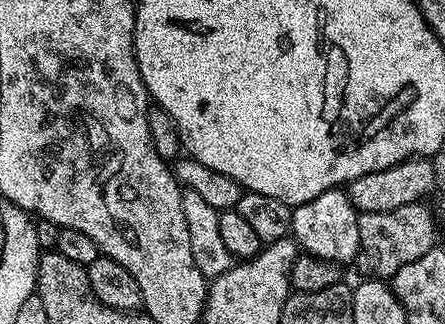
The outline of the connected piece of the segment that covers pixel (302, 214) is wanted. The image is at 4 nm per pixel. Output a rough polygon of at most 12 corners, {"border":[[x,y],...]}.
{"border":[[343,188],[292,210],[307,256],[344,267],[358,255],[358,219]]}

